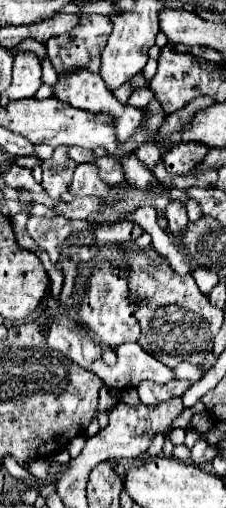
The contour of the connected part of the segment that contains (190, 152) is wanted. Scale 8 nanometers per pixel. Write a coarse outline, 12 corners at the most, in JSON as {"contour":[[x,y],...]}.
{"contour":[[179,143],[163,157],[167,173],[187,175],[207,153],[201,143]]}

